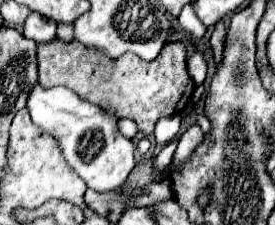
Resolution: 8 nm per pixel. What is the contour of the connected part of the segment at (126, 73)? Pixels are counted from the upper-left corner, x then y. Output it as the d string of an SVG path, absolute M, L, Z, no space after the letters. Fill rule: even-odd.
M59 39L49 45L37 47L37 71L41 87L69 87L81 99L113 113L115 117L127 117L137 123L137 131L151 135L155 123L161 117L171 117L189 105L195 83L187 73L187 49L183 43L167 43L159 57L145 63L133 53L125 53L119 59L109 59L97 49L83 47L79 41L63 43Z

